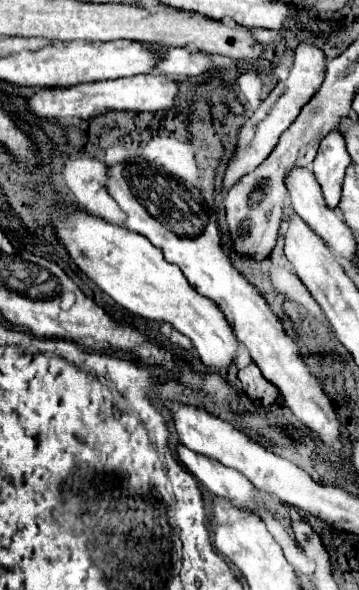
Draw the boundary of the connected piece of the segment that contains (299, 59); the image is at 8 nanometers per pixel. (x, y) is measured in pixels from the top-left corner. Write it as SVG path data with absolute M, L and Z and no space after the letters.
M300 42L294 50L294 64L292 64L292 70L290 70L290 76L286 78L286 82L278 82L274 86L274 90L270 92L270 96L260 104L260 108L238 130L238 144L234 148L234 154L228 160L228 166L226 166L226 172L222 178L224 190L232 188L242 176L250 174L252 168L256 168L268 156L268 152L272 152L272 148L276 146L276 140L282 136L282 132L286 132L290 128L290 124L300 114L300 108L316 94L316 88L320 88L320 84L324 80L324 72L326 72L324 52L314 44Z

